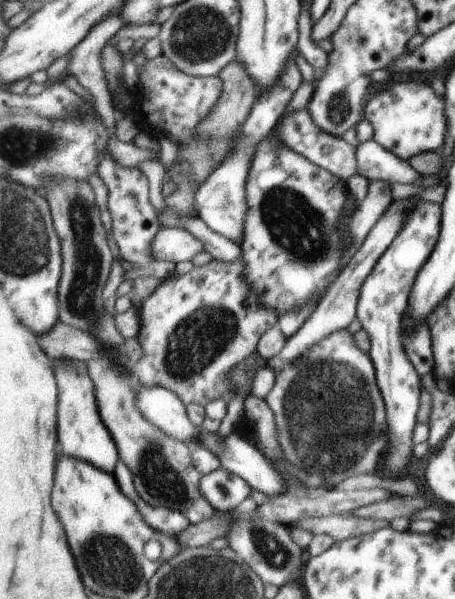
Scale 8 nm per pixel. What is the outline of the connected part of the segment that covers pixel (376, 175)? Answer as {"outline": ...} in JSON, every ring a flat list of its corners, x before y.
{"outline":[[376,139,357,147,357,174,371,181,419,184,422,175,408,162,378,144]]}

